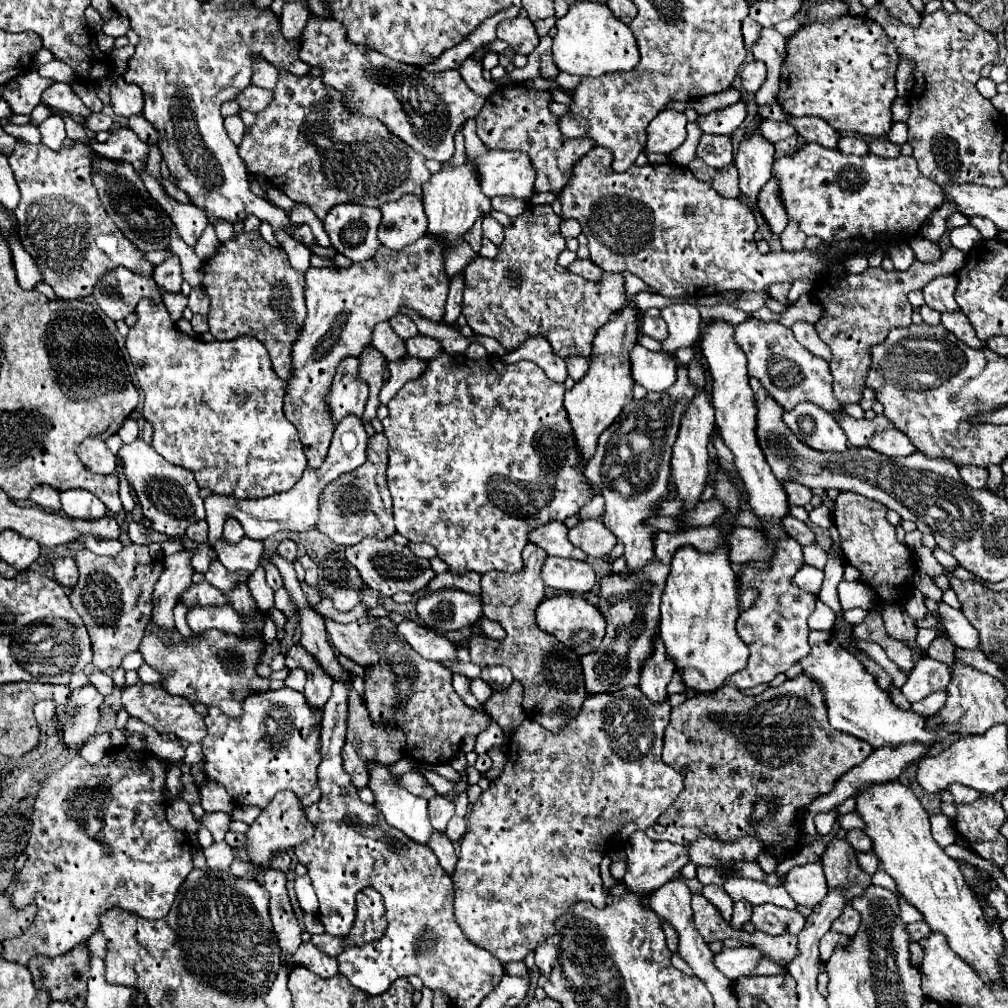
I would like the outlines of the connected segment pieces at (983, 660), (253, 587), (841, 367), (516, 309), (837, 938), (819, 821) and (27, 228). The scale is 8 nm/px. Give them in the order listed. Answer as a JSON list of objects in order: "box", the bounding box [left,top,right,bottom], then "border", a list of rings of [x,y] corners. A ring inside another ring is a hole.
[{"box":[954,647,1007,686],"border":[[[956,647],[954,655],[955,660],[994,676],[1002,682],[1003,686],[1006,686],[1007,679],[1005,671],[1002,670],[1002,668],[1000,668],[1000,666],[998,666],[996,663],[988,660],[982,651]]]},{"box":[248,562,274,612],"border":[[[260,562],[258,568],[250,574],[248,586],[250,586],[250,592],[252,592],[254,600],[256,600],[256,604],[260,604],[260,610],[268,612],[274,606],[274,591],[266,582],[264,562]]]},{"box":[816,248,964,404],"border":[[[948,248],[940,260],[932,264],[914,262],[908,270],[886,272],[882,268],[868,268],[862,274],[846,274],[842,278],[824,276],[816,286],[816,298],[822,304],[824,316],[816,324],[820,338],[830,346],[830,372],[834,376],[834,396],[840,404],[860,402],[866,372],[870,368],[868,350],[886,340],[892,328],[902,328],[912,324],[912,306],[908,302],[908,292],[924,288],[930,280],[940,274],[956,274],[964,266],[964,252],[958,248]]]},{"box":[462,206,628,359],"border":[[[532,206],[522,216],[512,218],[512,226],[504,230],[504,242],[498,248],[494,260],[476,256],[466,268],[464,280],[464,300],[462,300],[462,314],[466,316],[468,326],[474,334],[484,334],[496,338],[508,352],[516,350],[526,338],[544,336],[552,350],[563,359],[571,355],[588,358],[592,354],[592,340],[600,326],[604,326],[612,316],[622,312],[628,306],[628,296],[624,290],[624,276],[622,274],[608,274],[603,272],[599,282],[588,282],[582,276],[570,274],[566,268],[556,264],[556,256],[566,248],[564,238],[560,234],[560,216],[554,214],[552,206]],[[518,272],[518,284],[512,284],[512,274]]]},{"box":[820,932,848,964],"border":[[[826,932],[824,936],[822,936],[822,940],[820,940],[820,960],[826,964],[828,960],[830,960],[830,956],[832,956],[832,952],[838,948],[838,946],[848,946],[848,938],[844,938],[844,936],[840,936],[838,932]]]},{"box":[816,812,838,834],"border":[[[822,812],[820,816],[816,816],[816,830],[818,830],[820,834],[830,832],[830,828],[832,828],[834,822],[836,822],[836,818],[838,818],[836,812]]]},{"box":[8,142,154,298],"border":[[[24,142],[16,144],[8,162],[20,188],[20,202],[14,210],[20,224],[20,242],[36,260],[44,282],[54,288],[58,298],[90,296],[100,278],[116,266],[152,276],[154,264],[144,260],[142,252],[124,238],[102,208],[90,180],[90,150],[84,144],[50,150],[44,144],[32,146]]]}]

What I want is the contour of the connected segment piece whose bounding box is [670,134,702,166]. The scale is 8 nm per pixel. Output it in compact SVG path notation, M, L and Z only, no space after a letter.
M688 134L686 140L684 140L684 144L670 154L674 158L674 162L678 162L680 166L686 166L694 158L694 152L696 152L696 146L698 146L700 136L702 134Z

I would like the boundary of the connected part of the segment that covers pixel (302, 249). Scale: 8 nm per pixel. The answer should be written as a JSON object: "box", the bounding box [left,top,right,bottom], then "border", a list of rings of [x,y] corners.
{"box":[274,231,311,274],"border":[[[285,231],[276,232],[274,235],[286,252],[291,266],[296,271],[305,274],[310,267],[311,251],[303,244],[297,243]]]}

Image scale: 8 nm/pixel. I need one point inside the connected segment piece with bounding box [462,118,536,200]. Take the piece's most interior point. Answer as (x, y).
(501, 173)

